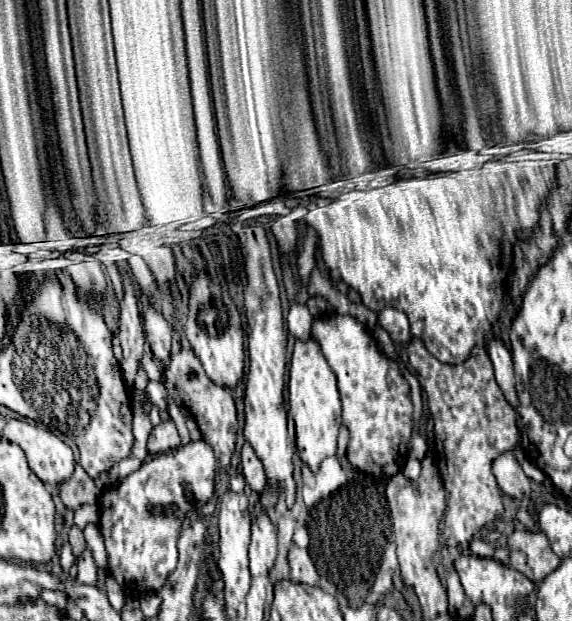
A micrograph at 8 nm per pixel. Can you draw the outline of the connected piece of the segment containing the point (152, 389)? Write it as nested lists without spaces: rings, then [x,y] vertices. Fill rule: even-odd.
[[[150,382],[148,384],[148,394],[150,394],[150,400],[152,404],[160,410],[160,418],[162,420],[170,420],[170,414],[168,414],[168,400],[166,400],[166,390],[160,382]]]

